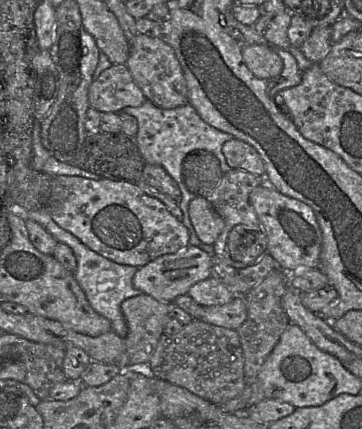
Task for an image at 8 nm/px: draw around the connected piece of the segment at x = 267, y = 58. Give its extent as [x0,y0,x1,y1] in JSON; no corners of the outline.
[243,44,283,79]

